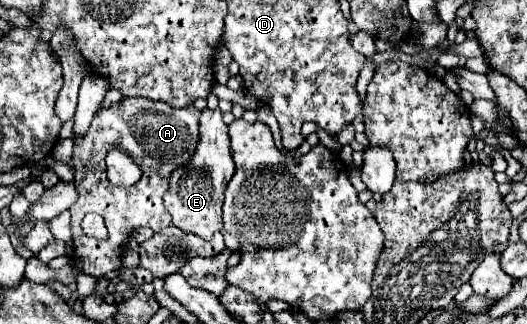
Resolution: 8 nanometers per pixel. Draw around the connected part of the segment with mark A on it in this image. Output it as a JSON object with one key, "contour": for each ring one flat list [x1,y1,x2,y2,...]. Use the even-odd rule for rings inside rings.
{"contour":[[123,97,119,103,113,103,111,107,97,109,87,133,75,139,75,183,79,187,79,199,71,207,71,215,73,215,71,225,73,225,73,263,81,273,99,279,107,275,109,271,119,269,123,247,135,229,149,227,153,231,161,231,167,225,171,225,171,215,163,205,163,195,167,191,167,179,171,171,187,163,191,157,191,151,195,151,197,141,199,141,199,117,201,117,201,111,195,105,177,109,163,101,153,101,145,97],[111,149,133,149,133,161,137,161,137,165,143,171,141,179,133,187,115,187,107,181,105,157],[87,213,99,213,105,219,105,227,109,231,107,239,91,239,83,233,81,221]]}

